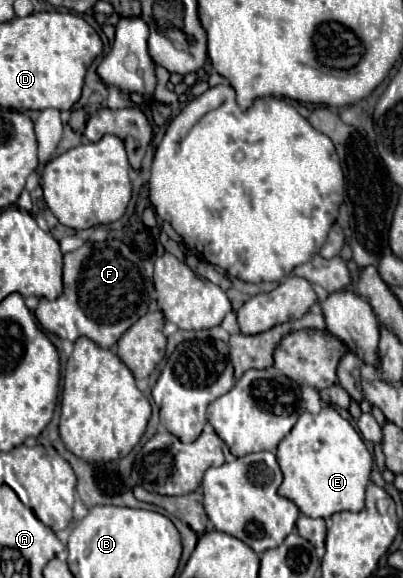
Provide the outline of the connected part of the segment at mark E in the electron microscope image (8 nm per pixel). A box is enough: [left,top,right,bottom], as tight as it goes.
[278,405,372,519]

